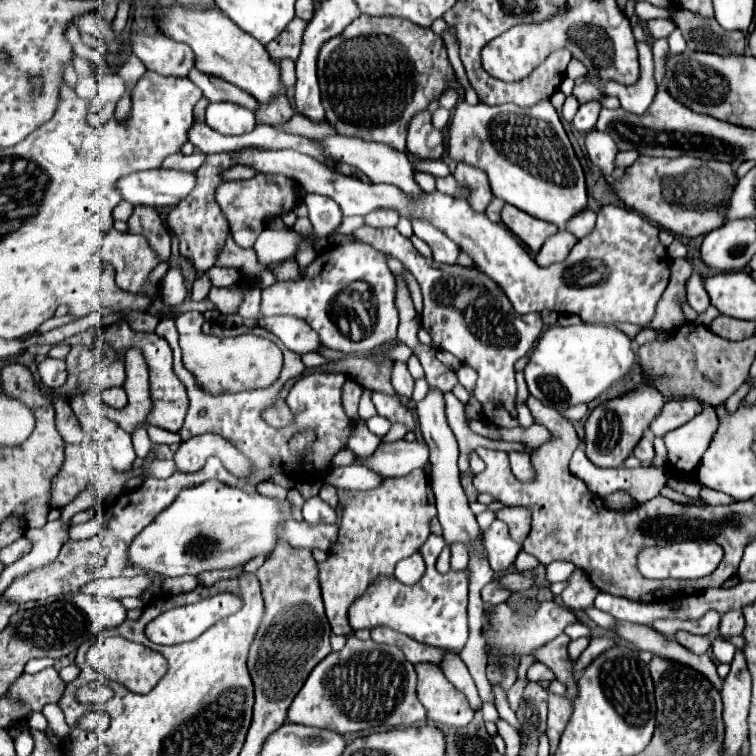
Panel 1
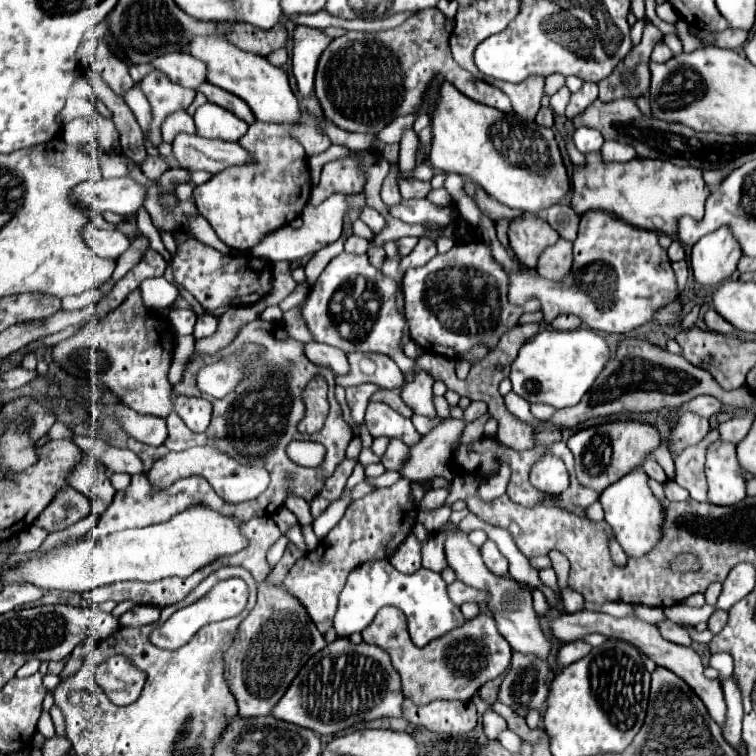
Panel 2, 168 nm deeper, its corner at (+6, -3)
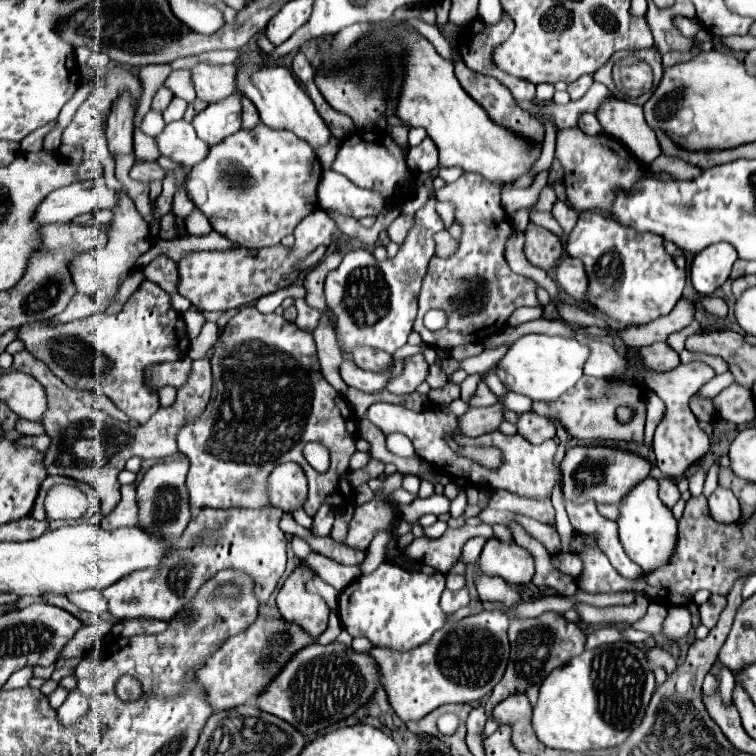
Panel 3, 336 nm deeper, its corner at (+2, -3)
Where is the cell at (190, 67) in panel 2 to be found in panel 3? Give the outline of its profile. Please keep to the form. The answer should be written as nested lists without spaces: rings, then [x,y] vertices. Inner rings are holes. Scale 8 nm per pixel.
[[[198,62],[196,66],[192,66],[190,72],[198,98],[212,104],[234,94],[236,92],[234,68],[236,68],[234,64],[208,64],[208,62]]]

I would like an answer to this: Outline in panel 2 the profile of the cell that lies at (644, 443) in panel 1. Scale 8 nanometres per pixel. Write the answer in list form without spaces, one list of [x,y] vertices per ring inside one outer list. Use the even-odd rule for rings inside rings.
[[[648,456],[646,460],[644,460],[644,470],[646,470],[646,474],[652,478],[652,480],[656,480],[658,484],[666,484],[668,482],[668,478],[666,478],[666,474],[664,474],[664,470],[662,470],[662,466],[652,458],[652,456]]]

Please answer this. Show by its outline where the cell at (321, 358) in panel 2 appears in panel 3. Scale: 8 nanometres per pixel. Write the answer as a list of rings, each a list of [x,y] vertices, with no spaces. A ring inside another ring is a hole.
[[[342,358],[340,376],[348,386],[354,386],[354,388],[358,388],[362,392],[376,392],[376,390],[386,388],[386,384],[388,384],[388,376],[366,372],[366,370],[358,368],[354,362],[350,362],[346,358]]]

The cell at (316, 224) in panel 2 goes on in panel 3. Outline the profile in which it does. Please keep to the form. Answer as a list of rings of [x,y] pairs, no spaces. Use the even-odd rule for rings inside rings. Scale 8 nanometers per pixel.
[[[324,170],[318,184],[318,200],[320,208],[326,212],[364,218],[378,216],[388,206],[390,198],[374,190],[362,190],[338,172]]]

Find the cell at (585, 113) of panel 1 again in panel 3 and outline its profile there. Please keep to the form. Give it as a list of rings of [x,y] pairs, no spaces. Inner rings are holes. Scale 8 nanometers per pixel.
[[[588,74],[588,76],[580,76],[574,84],[568,86],[568,94],[570,94],[570,98],[572,98],[572,100],[582,98],[582,96],[588,92],[588,88],[592,86],[592,82],[594,82],[594,78],[592,78],[590,74]]]

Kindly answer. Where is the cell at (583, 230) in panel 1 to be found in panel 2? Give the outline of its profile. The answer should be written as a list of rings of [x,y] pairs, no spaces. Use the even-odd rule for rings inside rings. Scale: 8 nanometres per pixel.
[[[554,204],[554,208],[548,208],[546,220],[560,234],[560,238],[570,240],[570,242],[574,240],[578,232],[580,216],[568,204]]]

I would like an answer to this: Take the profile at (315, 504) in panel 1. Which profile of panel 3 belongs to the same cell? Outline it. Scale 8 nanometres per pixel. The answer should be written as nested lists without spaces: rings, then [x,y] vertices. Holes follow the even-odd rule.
[[[284,462],[276,466],[268,478],[268,492],[272,506],[284,512],[302,508],[308,496],[308,482],[304,470],[294,462]]]

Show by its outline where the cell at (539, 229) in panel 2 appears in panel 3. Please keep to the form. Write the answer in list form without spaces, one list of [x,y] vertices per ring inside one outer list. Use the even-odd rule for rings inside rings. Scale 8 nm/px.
[[[528,224],[524,234],[526,234],[524,254],[530,260],[530,264],[542,270],[550,270],[562,256],[562,240],[550,230],[536,224]]]

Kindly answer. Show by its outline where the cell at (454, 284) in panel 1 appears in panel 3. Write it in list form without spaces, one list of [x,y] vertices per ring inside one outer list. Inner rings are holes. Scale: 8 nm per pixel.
[[[462,174],[456,182],[446,184],[436,192],[436,200],[452,202],[456,206],[456,224],[462,226],[462,236],[458,250],[448,258],[434,256],[430,260],[428,272],[422,280],[422,290],[418,298],[418,318],[414,330],[422,336],[422,342],[440,348],[454,350],[470,342],[482,342],[492,330],[496,330],[498,320],[502,326],[510,314],[520,306],[540,306],[536,298],[534,282],[514,274],[504,258],[504,244],[512,232],[512,224],[500,204],[500,188],[490,184],[478,174]],[[428,310],[442,310],[448,316],[444,328],[432,332],[424,326],[422,318]]]

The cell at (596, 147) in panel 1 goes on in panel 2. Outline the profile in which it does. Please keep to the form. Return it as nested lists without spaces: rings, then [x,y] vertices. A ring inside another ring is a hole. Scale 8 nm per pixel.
[[[578,128],[574,132],[574,144],[576,148],[582,152],[582,154],[588,154],[588,152],[600,152],[602,144],[604,144],[604,138],[598,130],[592,130],[592,128]]]

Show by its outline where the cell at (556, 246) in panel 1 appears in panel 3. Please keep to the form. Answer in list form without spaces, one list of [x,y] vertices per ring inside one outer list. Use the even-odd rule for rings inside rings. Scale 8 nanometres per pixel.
[[[562,256],[556,264],[556,280],[564,292],[576,300],[582,300],[586,294],[586,272],[582,268],[582,260],[578,258]]]

